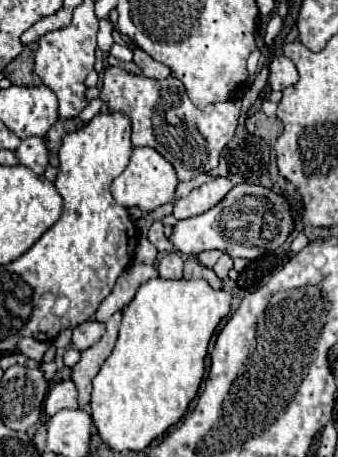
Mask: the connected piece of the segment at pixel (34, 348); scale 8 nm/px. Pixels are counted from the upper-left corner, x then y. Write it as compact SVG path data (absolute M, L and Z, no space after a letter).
M22 338L18 348L20 348L20 352L22 352L24 356L28 356L28 358L32 358L32 360L36 360L36 362L42 362L48 346L50 346L48 342L40 342L40 340L36 340L36 338Z

